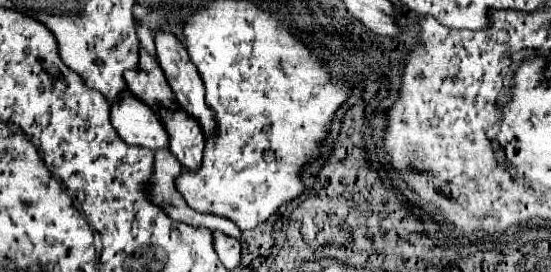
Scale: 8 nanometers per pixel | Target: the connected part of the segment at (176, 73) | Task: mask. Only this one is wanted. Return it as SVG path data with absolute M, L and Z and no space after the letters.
M157 30L157 32L155 32L155 50L157 50L157 60L159 60L159 64L161 64L161 68L163 68L165 76L167 76L167 82L169 82L171 88L173 88L173 94L175 94L175 100L179 102L179 106L185 108L185 112L189 112L193 118L199 120L199 124L201 124L205 136L213 134L213 132L215 132L213 112L211 112L211 108L205 104L205 88L203 88L201 76L199 76L197 68L191 64L183 42L179 42L171 32Z

